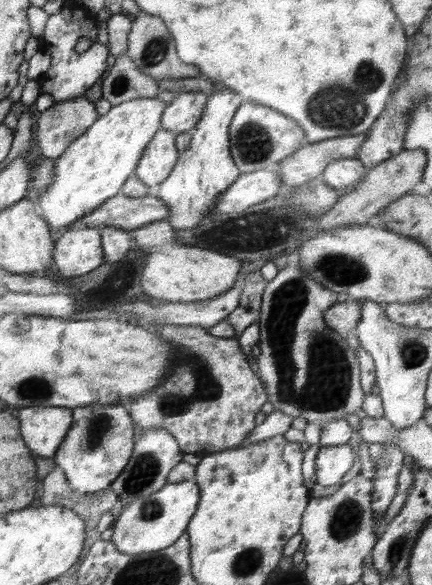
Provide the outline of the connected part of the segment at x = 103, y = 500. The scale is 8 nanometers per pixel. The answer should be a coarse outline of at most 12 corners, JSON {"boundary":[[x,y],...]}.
{"boundary":[[112,487],[97,493],[67,493],[67,506],[87,522],[87,545],[101,540],[105,513],[121,502]]}

